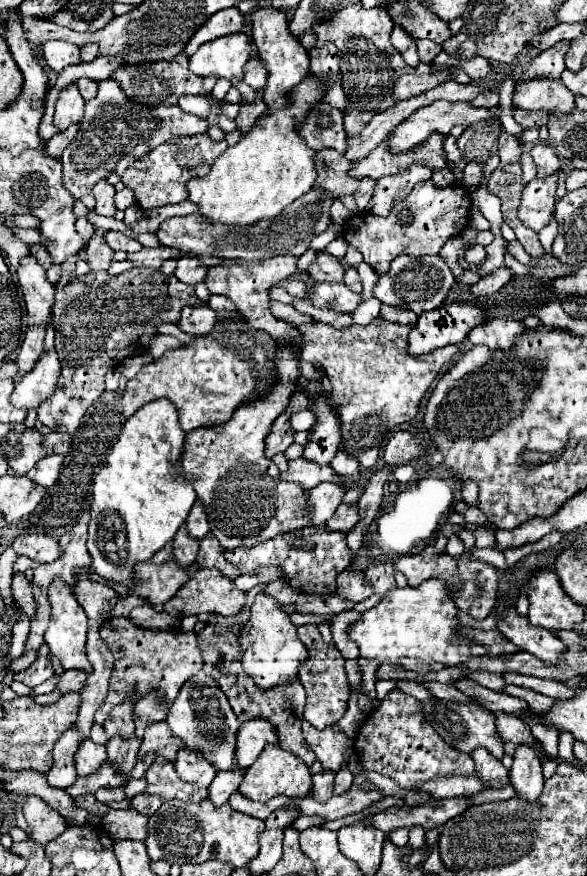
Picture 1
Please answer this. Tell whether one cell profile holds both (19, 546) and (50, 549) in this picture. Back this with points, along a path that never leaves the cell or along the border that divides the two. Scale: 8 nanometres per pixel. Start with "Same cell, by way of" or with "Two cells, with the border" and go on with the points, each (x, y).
Same cell, by way of (33, 545)

